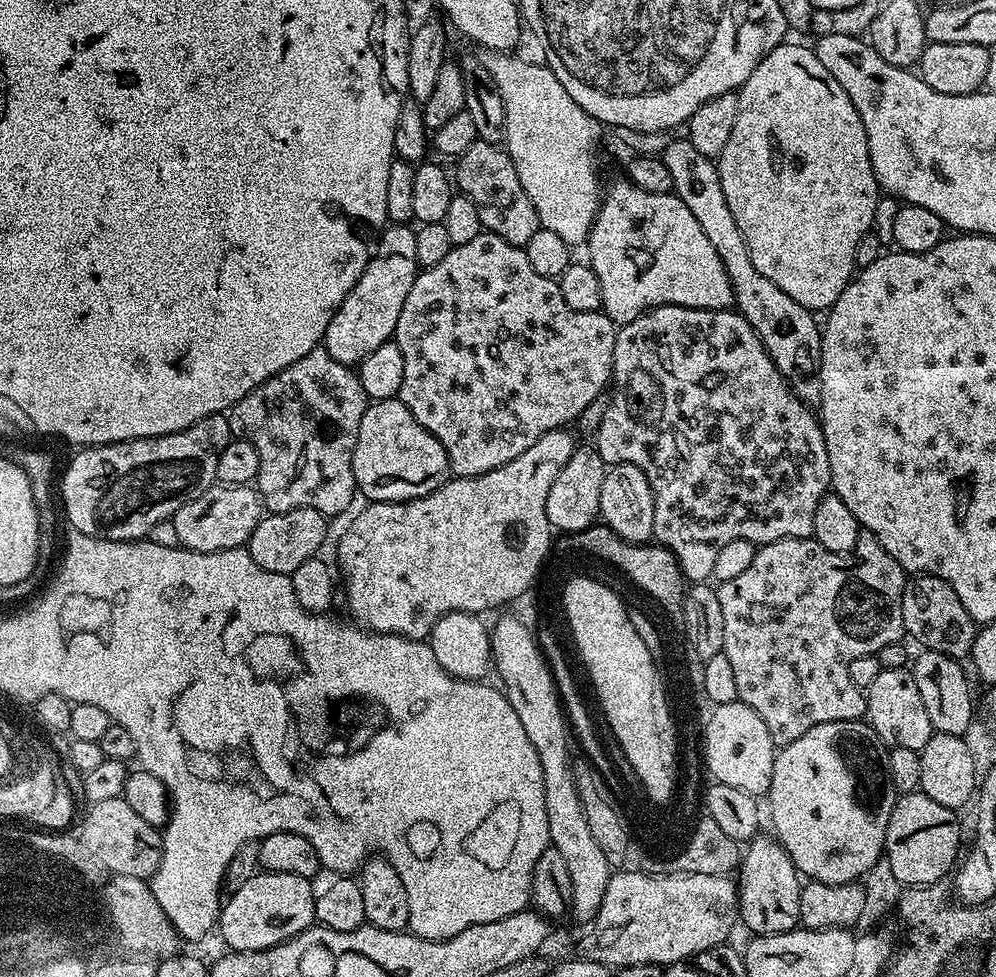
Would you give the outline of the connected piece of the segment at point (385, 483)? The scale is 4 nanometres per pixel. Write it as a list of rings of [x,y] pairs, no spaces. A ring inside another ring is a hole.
[[[399,398],[369,403],[362,414],[362,426],[358,426],[352,465],[359,495],[372,502],[413,500],[438,490],[450,479],[442,442],[422,427]]]

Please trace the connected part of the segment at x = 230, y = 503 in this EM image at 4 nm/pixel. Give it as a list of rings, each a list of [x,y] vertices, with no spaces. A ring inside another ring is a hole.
[[[221,484],[205,490],[198,498],[186,502],[171,520],[178,534],[178,545],[192,552],[221,552],[227,548],[245,547],[258,522],[266,515],[264,501],[255,487],[247,484]]]

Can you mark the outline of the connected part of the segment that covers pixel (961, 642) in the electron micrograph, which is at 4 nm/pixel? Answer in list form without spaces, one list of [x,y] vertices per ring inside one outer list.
[[[927,574],[913,575],[905,583],[902,622],[905,633],[909,637],[912,635],[921,644],[921,649],[957,658],[967,657],[971,653],[978,631],[976,621],[970,618],[970,614],[966,614],[966,606],[962,606],[962,598],[954,594],[954,586],[950,586],[942,578]]]

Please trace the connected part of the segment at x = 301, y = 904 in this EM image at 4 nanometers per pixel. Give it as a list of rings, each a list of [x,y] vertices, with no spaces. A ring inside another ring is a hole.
[[[263,870],[257,873],[242,881],[220,909],[218,933],[224,939],[223,947],[233,952],[264,952],[313,927],[316,918],[317,893],[314,888],[312,892],[309,877]]]

